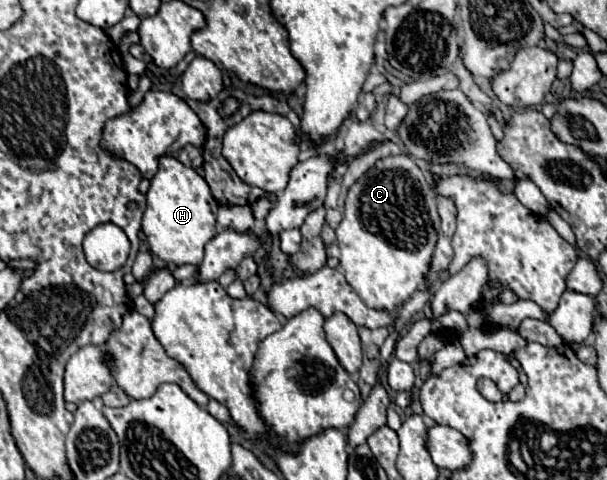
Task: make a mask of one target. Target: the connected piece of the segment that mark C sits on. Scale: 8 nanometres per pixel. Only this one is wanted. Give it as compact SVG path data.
M393 155L379 159L347 193L343 221L337 227L337 245L341 249L339 269L361 301L373 309L397 309L423 283L441 227L431 187L411 155Z

